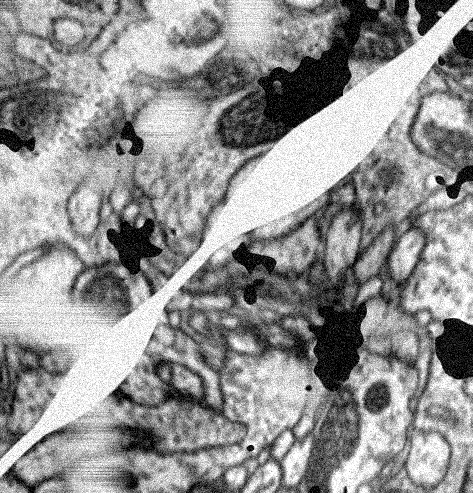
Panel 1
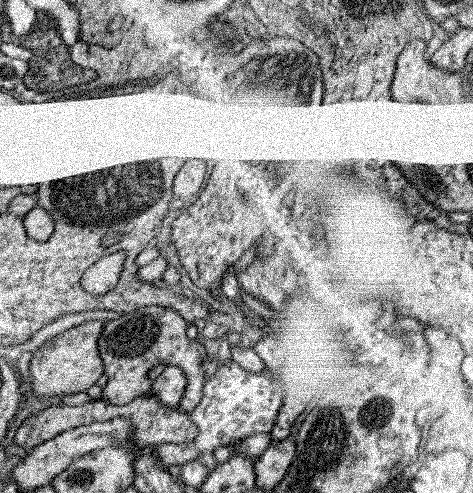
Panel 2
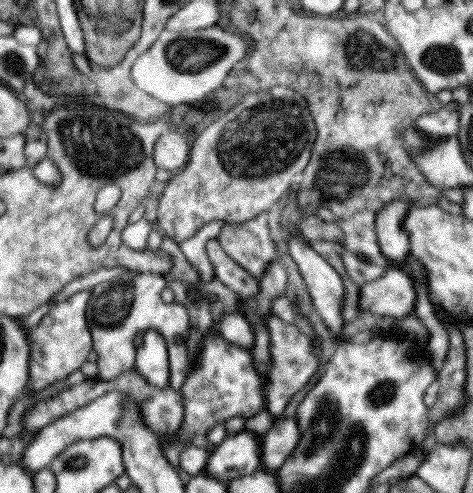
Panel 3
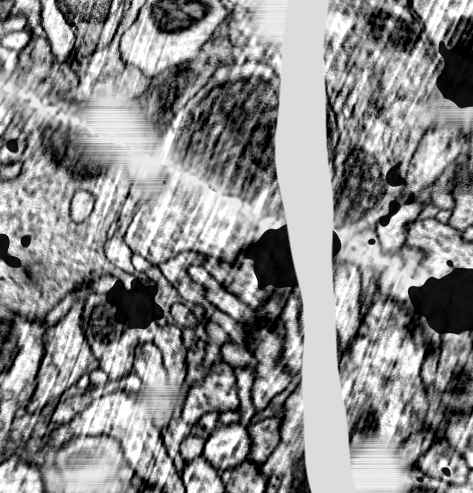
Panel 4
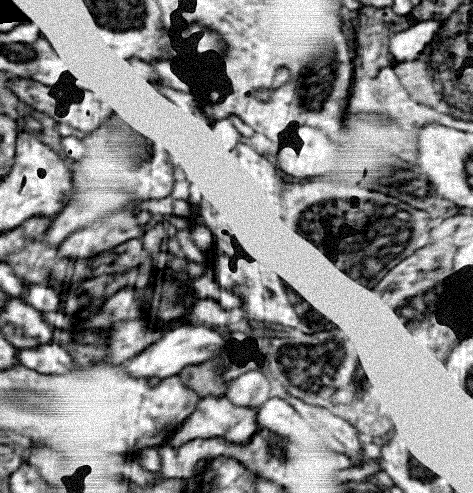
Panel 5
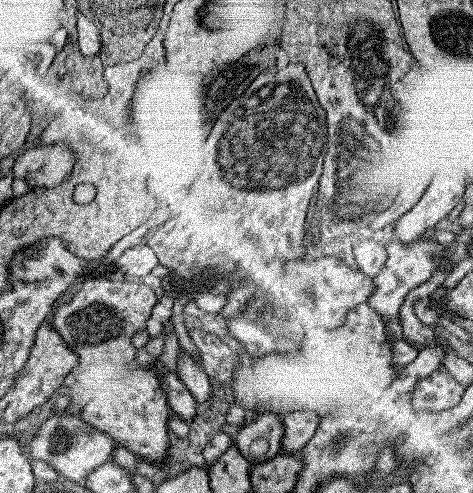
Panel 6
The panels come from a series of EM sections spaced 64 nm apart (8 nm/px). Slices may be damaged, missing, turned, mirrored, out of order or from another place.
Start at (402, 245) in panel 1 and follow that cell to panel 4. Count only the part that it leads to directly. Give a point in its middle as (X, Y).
(392, 231)

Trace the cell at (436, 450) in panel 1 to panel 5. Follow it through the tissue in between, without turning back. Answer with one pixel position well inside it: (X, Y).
(28, 492)

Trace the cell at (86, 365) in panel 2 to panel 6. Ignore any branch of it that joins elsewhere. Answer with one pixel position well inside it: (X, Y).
(51, 360)

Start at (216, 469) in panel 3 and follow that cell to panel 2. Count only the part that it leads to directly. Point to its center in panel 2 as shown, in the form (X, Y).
(235, 478)

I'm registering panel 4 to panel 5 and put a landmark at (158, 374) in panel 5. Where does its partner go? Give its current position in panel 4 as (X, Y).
(357, 332)

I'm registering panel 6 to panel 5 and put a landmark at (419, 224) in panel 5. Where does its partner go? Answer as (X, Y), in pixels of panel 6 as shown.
(276, 73)

